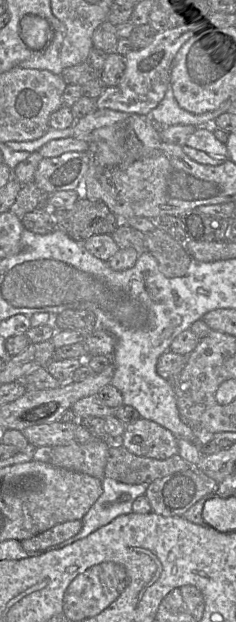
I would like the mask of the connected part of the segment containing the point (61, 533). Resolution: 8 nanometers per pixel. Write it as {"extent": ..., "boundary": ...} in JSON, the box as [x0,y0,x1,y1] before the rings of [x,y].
{"extent":[20,520,81,553],"boundary":[[[81,520],[67,521],[29,539],[20,541],[20,543],[28,553],[40,553],[74,537],[80,532],[81,528]]]}

